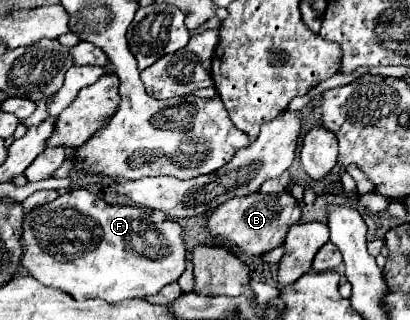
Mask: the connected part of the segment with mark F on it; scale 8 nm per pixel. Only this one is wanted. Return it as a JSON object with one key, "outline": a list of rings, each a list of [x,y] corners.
{"outline":[[[71,190],[63,196],[59,196],[57,200],[53,200],[51,204],[45,204],[43,208],[37,208],[35,212],[29,212],[25,214],[23,218],[23,248],[25,248],[25,254],[23,254],[23,266],[29,270],[31,276],[35,276],[41,284],[45,286],[53,286],[53,288],[61,288],[65,290],[69,296],[73,296],[75,300],[89,300],[89,298],[101,298],[109,304],[117,304],[125,298],[147,298],[147,296],[153,296],[157,294],[163,286],[171,284],[171,282],[177,282],[181,278],[181,274],[185,272],[185,242],[183,242],[183,228],[179,230],[181,226],[175,222],[175,220],[169,220],[169,218],[163,218],[163,216],[157,216],[153,214],[151,210],[147,208],[137,208],[137,206],[111,206],[111,204],[105,204],[97,194],[89,192],[89,190]]]}

